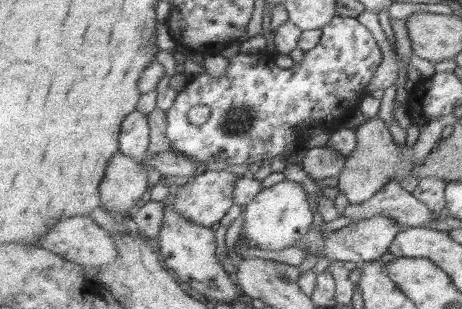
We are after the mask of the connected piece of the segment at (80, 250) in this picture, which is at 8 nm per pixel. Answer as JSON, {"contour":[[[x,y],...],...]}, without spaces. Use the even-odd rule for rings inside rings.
{"contour":[[[90,216],[63,217],[61,221],[53,224],[51,231],[45,235],[45,239],[39,245],[57,255],[64,256],[69,261],[87,267],[100,268],[116,260],[119,255],[116,241],[110,232],[99,226]]]}

